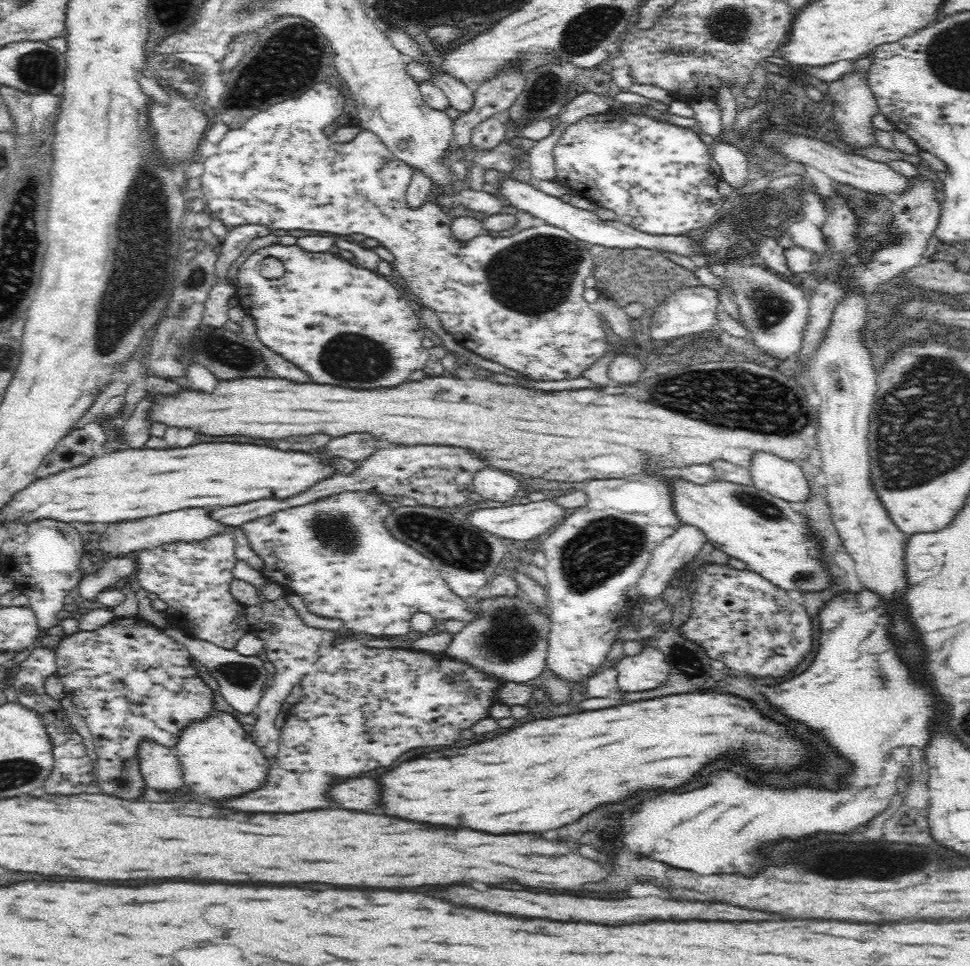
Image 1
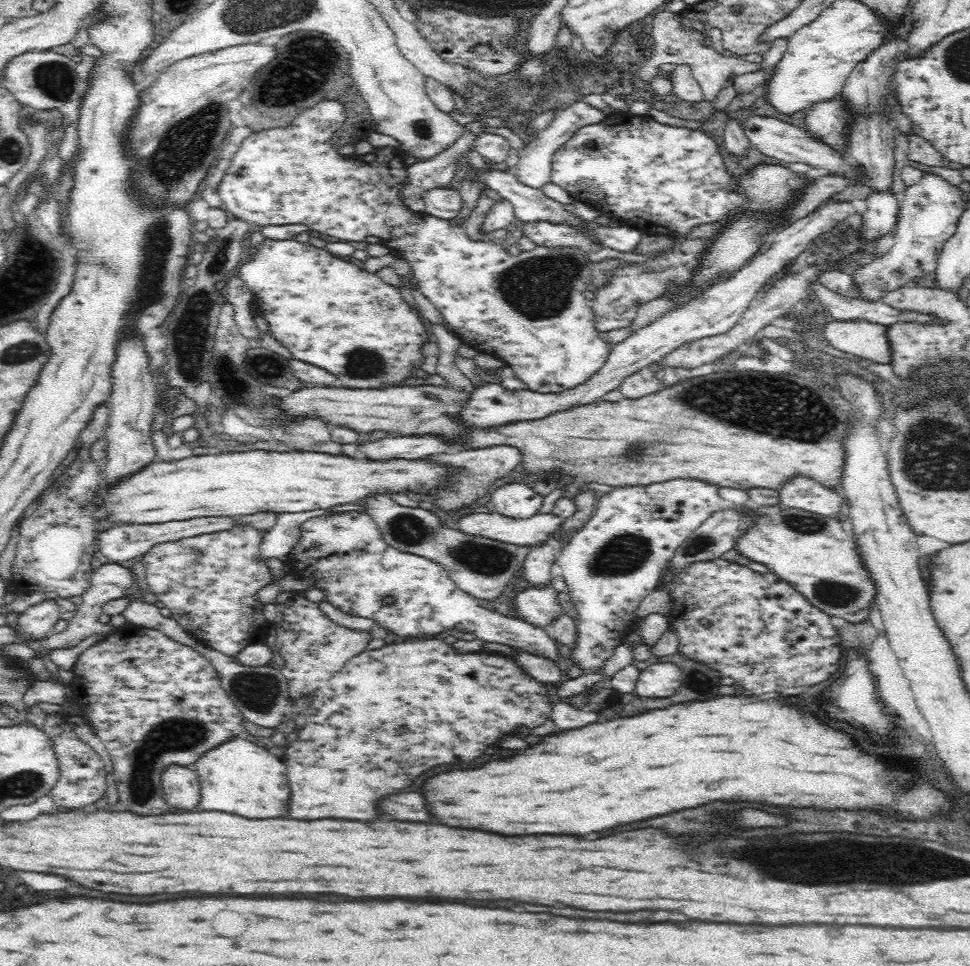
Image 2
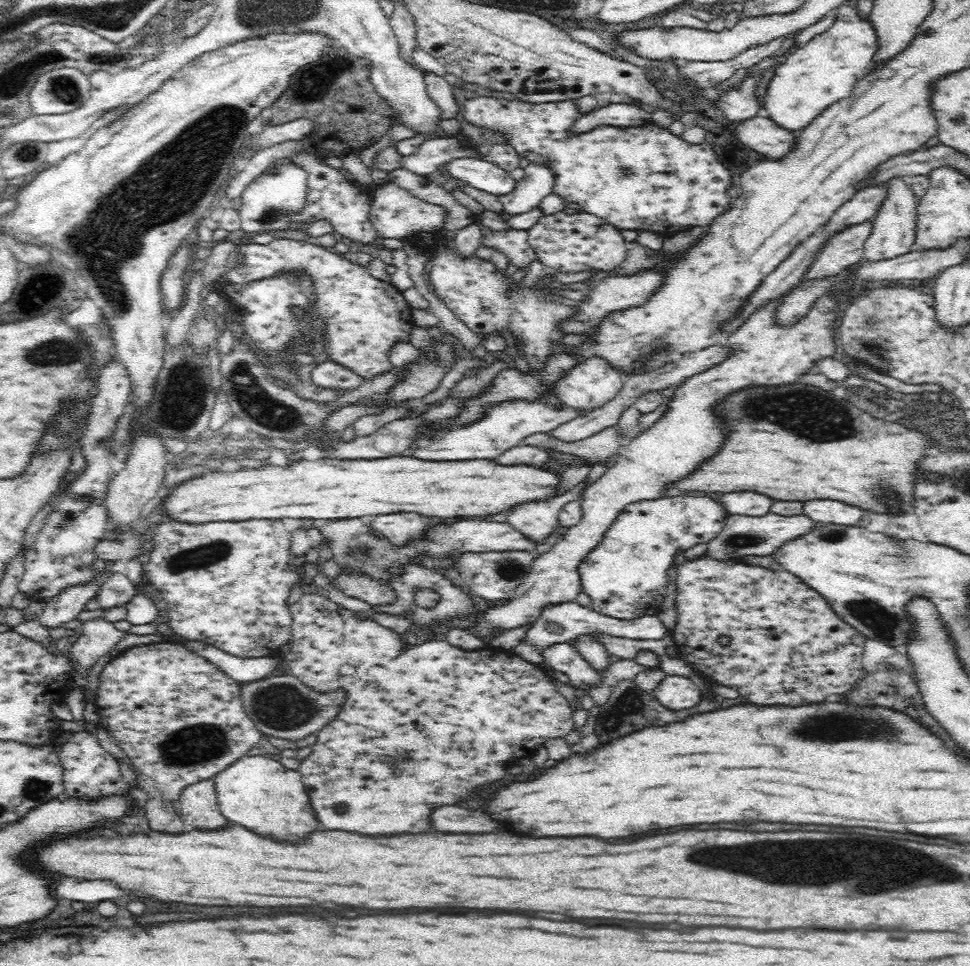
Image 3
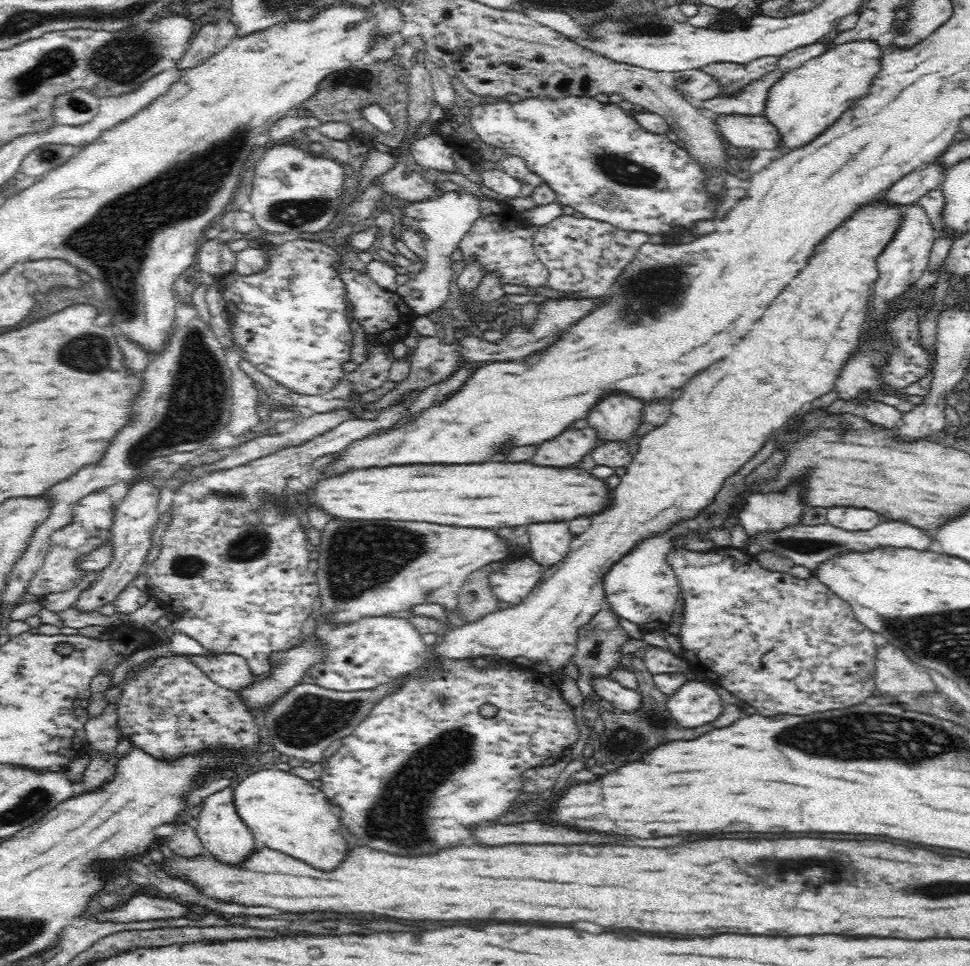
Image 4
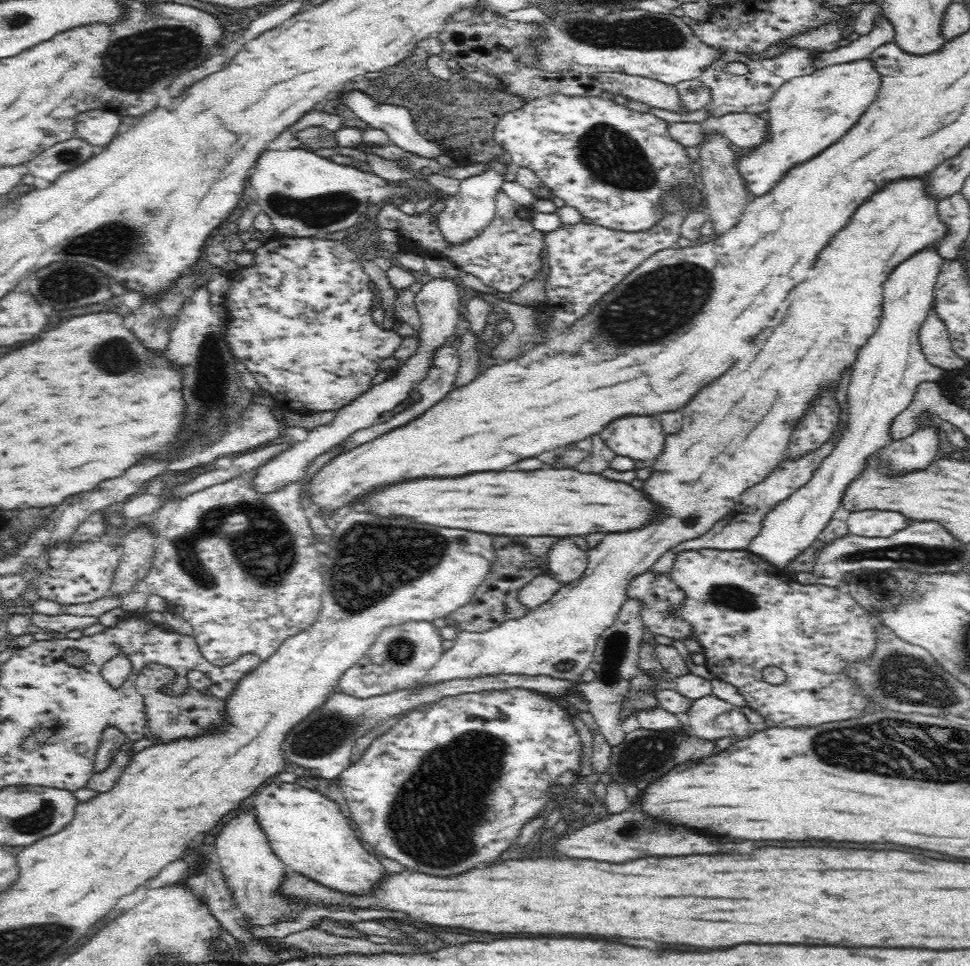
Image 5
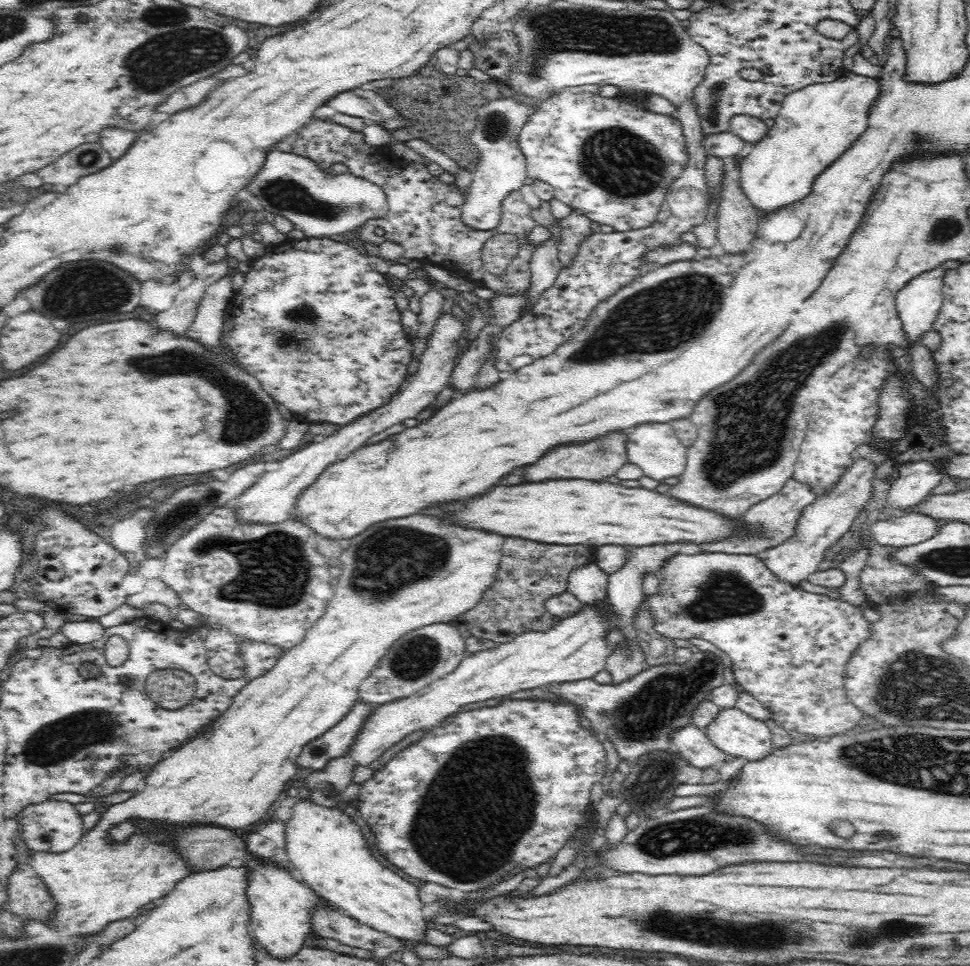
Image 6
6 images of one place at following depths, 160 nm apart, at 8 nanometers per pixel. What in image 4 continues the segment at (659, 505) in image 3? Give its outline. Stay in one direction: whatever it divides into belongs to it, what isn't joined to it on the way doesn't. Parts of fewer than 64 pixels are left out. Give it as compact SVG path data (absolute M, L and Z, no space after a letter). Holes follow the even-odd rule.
M676 519L669 527L659 533L642 537L629 551L626 551L616 562L613 562L599 578L605 605L618 617L625 618L638 626L659 628L669 625L673 619L674 609L680 588L674 569L668 563L668 554L678 548L676 542L682 538L710 540L717 549L730 546L731 535L724 526L708 526L708 530L700 530L700 526L692 528L690 519Z

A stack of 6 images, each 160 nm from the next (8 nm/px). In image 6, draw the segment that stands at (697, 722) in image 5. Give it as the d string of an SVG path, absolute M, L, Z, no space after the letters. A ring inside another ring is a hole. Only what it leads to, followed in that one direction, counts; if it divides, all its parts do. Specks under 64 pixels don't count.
M720 707L704 731L712 744L730 757L760 758L773 745L772 733L764 722L744 713L738 707Z

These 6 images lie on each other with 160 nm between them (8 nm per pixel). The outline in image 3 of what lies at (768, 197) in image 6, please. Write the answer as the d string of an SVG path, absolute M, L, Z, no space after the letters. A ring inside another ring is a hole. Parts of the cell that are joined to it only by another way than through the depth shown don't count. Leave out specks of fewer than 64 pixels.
M857 2L838 6L834 10L832 24L821 33L815 34L798 50L785 55L786 60L774 69L763 99L763 107L769 113L769 118L791 131L802 130L814 120L824 107L847 97L853 86L869 74L872 68L872 57L878 51L878 38L868 17L858 11Z

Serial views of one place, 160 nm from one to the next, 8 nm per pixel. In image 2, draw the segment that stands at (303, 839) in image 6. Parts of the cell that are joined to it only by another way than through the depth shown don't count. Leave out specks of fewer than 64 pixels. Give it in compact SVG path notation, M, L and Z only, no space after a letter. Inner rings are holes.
M236 735L200 753L192 764L199 780L199 799L196 810L218 810L244 814L250 818L284 816L280 806L287 803L289 790L284 776L285 766L268 749Z

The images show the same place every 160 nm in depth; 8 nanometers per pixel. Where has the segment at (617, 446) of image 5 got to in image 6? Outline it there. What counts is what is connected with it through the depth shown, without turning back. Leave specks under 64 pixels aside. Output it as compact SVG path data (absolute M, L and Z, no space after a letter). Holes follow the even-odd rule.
M649 422L640 423L639 425L621 431L625 436L623 442L627 460L638 465L645 476L648 476L664 485L664 480L670 477L677 477L684 464L686 464L686 445L680 442L675 435L674 429L670 423L665 422Z

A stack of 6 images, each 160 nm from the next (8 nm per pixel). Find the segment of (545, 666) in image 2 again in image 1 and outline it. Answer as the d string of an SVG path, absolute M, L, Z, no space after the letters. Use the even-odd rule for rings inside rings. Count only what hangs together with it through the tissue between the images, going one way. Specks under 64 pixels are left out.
M521 591L514 596L492 596L492 598L478 599L474 604L470 604L470 607L473 608L473 617L468 622L463 622L464 626L460 632L450 633L450 642L446 644L442 654L456 662L463 662L482 674L497 678L501 682L533 683L544 672L548 631L552 624L549 615L536 607Z

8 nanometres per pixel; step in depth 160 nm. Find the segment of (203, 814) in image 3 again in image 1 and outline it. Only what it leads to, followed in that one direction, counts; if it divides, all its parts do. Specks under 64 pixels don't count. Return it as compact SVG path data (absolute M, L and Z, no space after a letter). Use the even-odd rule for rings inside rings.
M142 739L135 748L137 770L148 786L178 786L184 788L181 768L172 747L154 739Z

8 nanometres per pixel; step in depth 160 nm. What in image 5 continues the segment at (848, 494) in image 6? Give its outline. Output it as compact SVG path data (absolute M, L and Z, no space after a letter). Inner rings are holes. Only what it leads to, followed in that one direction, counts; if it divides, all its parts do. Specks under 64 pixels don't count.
M928 245L918 249L915 253L907 256L906 260L896 263L892 270L886 275L882 286L881 315L878 326L866 339L866 342L858 349L855 361L852 363L850 380L846 386L846 410L848 410L848 425L846 430L837 438L837 443L830 450L830 454L824 457L810 475L810 480L799 486L796 492L789 497L779 500L773 504L766 514L761 518L759 531L749 540L747 549L762 557L777 568L785 570L786 566L798 556L805 552L814 541L819 539L819 532L824 525L839 510L839 498L846 483L858 478L857 474L863 469L865 456L879 454L880 447L892 441L888 429L894 422L893 418L906 408L917 386L924 381L940 382L948 377L949 371L939 366L930 364L921 349L919 341L919 328L926 316L929 304L934 299L933 286L936 282L944 259L938 253L937 247Z

